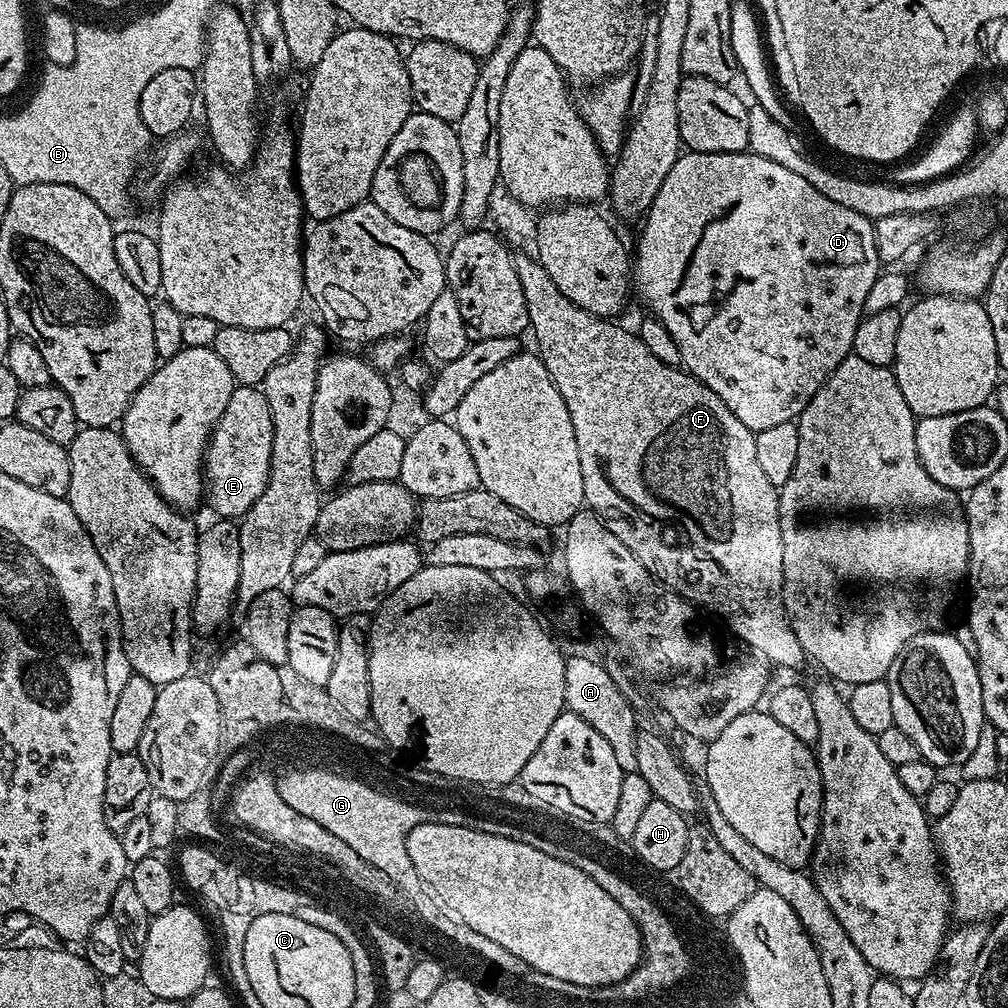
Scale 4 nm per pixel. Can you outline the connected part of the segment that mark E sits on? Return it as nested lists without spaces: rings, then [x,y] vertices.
[[[237,386],[204,449],[206,504],[208,500],[217,517],[242,518],[254,506],[258,494],[266,490],[273,440],[274,422],[270,422],[270,406],[263,391],[256,386]]]

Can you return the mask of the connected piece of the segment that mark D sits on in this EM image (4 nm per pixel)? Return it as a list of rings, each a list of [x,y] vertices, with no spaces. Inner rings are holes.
[[[745,150],[685,151],[676,159],[674,166],[670,166],[670,174],[666,174],[666,182],[662,182],[658,194],[654,194],[654,202],[648,207],[642,223],[644,233],[636,244],[636,252],[634,248],[634,292],[648,303],[647,311],[660,319],[666,330],[670,330],[670,338],[674,338],[674,346],[678,346],[680,364],[706,386],[710,386],[710,390],[714,390],[714,394],[718,394],[726,406],[730,406],[730,414],[734,414],[734,418],[741,420],[754,433],[799,418],[828,375],[851,353],[854,330],[858,330],[865,315],[866,294],[870,294],[870,286],[874,286],[882,274],[874,221],[858,214],[858,210],[830,202],[830,198],[814,190],[814,186],[810,186],[802,174],[794,174],[794,170],[778,166],[771,155]]]

